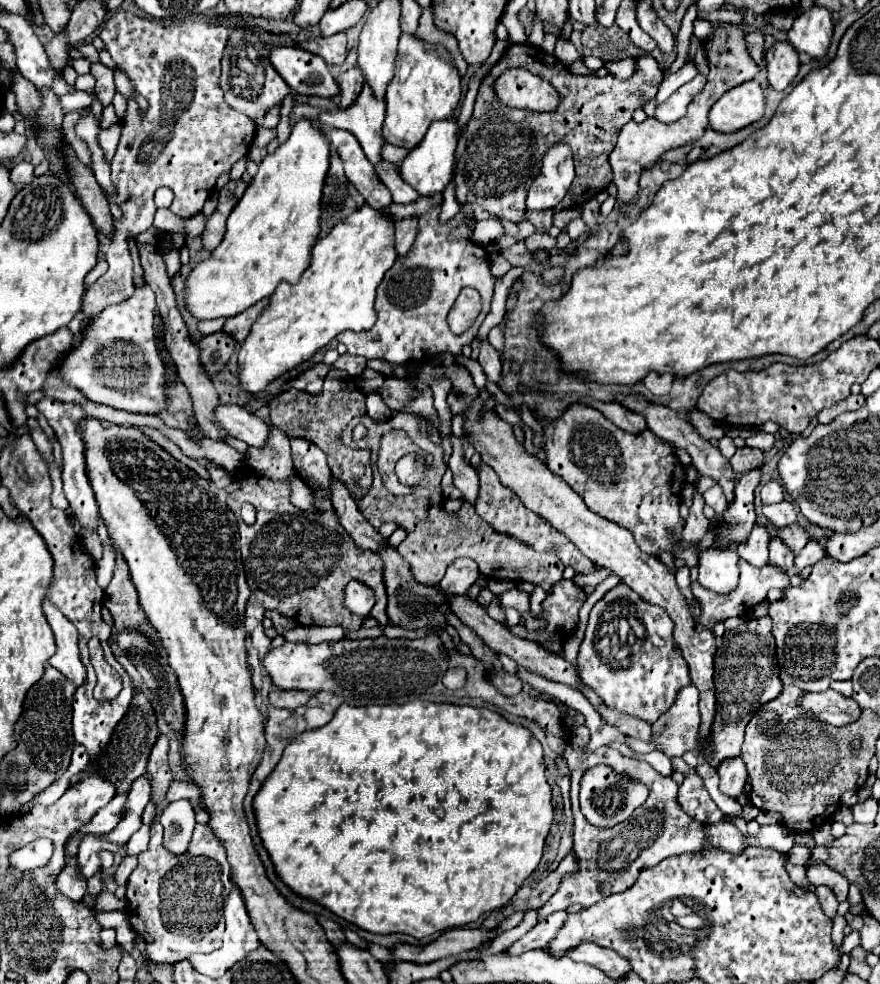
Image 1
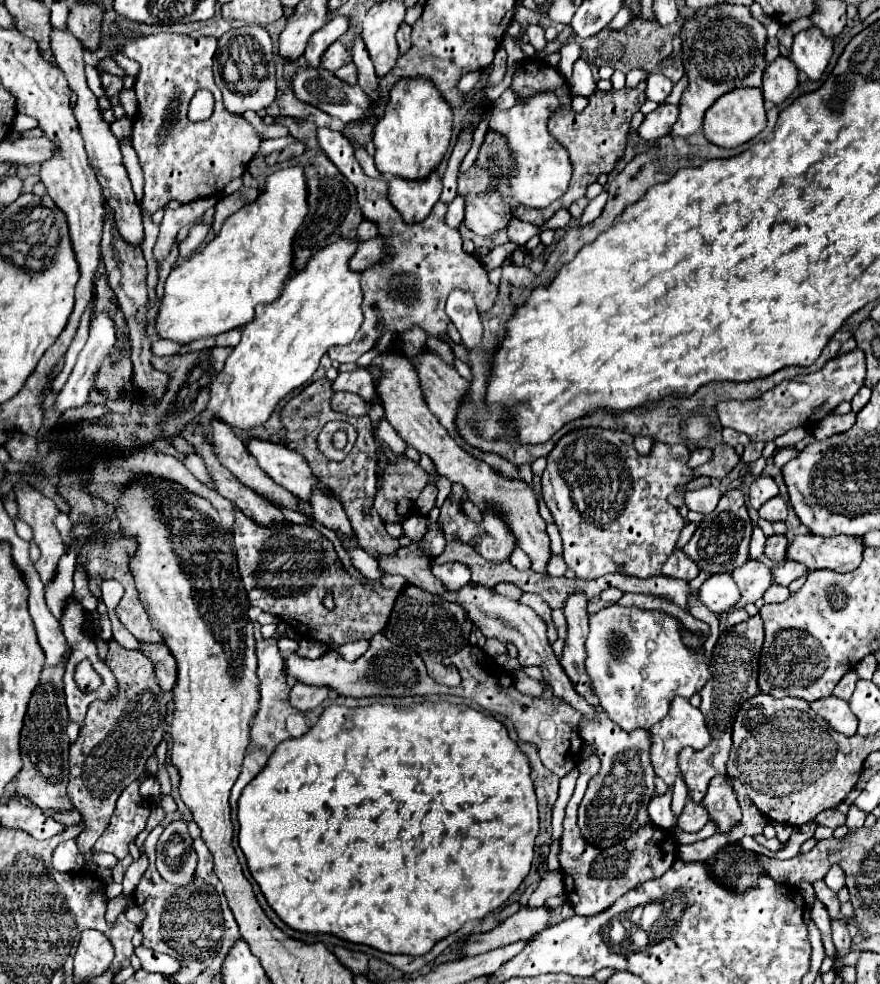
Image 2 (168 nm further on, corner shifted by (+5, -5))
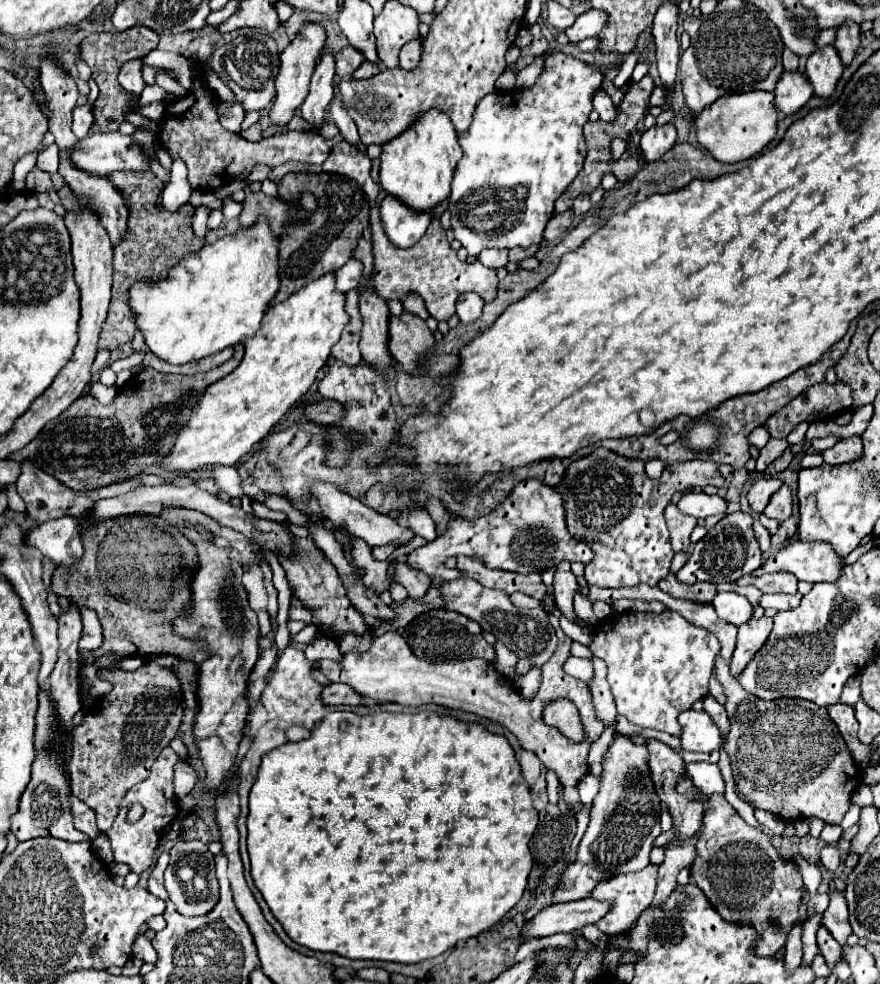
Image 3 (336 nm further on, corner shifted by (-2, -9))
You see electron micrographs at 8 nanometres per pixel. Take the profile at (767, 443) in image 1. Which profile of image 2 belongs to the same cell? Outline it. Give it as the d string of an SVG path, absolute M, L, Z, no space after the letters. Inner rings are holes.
M751 441L749 445L745 445L745 453L741 457L741 461L745 463L751 463L751 461L757 461L761 457L761 451L763 451L765 443L763 441Z

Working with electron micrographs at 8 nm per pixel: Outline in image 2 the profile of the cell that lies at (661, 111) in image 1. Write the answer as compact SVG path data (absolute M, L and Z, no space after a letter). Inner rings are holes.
M661 103L653 113L645 115L645 121L639 127L641 139L653 141L653 139L659 139L659 137L667 135L671 125L677 121L677 115L679 115L679 107L677 105Z

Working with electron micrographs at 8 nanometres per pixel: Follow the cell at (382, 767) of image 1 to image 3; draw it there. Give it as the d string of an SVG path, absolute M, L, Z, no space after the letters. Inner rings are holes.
M334 711L330 715L326 715L322 719L322 723L310 731L308 739L302 739L298 743L284 743L280 747L276 747L274 751L270 751L268 755L262 757L260 767L258 767L258 777L256 783L252 785L250 791L250 813L248 813L248 853L250 853L250 863L252 863L252 879L254 885L258 887L258 891L262 893L264 901L268 903L272 915L282 923L284 931L288 933L288 937L292 941L296 941L298 945L304 945L308 949L314 951L322 951L322 953L336 953L348 959L374 959L374 961L394 961L394 963L422 963L426 959L438 957L442 955L446 949L454 947L458 941L466 941L472 935L478 935L482 931L488 931L490 927L494 927L522 897L524 889L526 889L526 881L528 881L528 873L534 865L532 861L532 853L530 853L530 839L536 831L538 825L538 813L532 807L532 797L530 797L530 787L524 781L522 773L520 773L520 765L514 757L514 751L510 747L510 743L506 741L506 737L502 735L494 735L488 733L484 727L476 725L476 723L462 723L456 721L454 717L438 717L432 711L422 711L422 713L374 713L374 715L356 715L356 713L348 713L348 711Z

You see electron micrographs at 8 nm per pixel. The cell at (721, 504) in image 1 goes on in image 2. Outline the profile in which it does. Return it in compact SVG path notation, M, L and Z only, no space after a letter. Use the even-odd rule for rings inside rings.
M703 487L703 489L697 489L697 491L685 493L685 505L691 511L699 511L703 515L711 513L717 507L719 499L721 499L721 491L715 489L715 487Z

